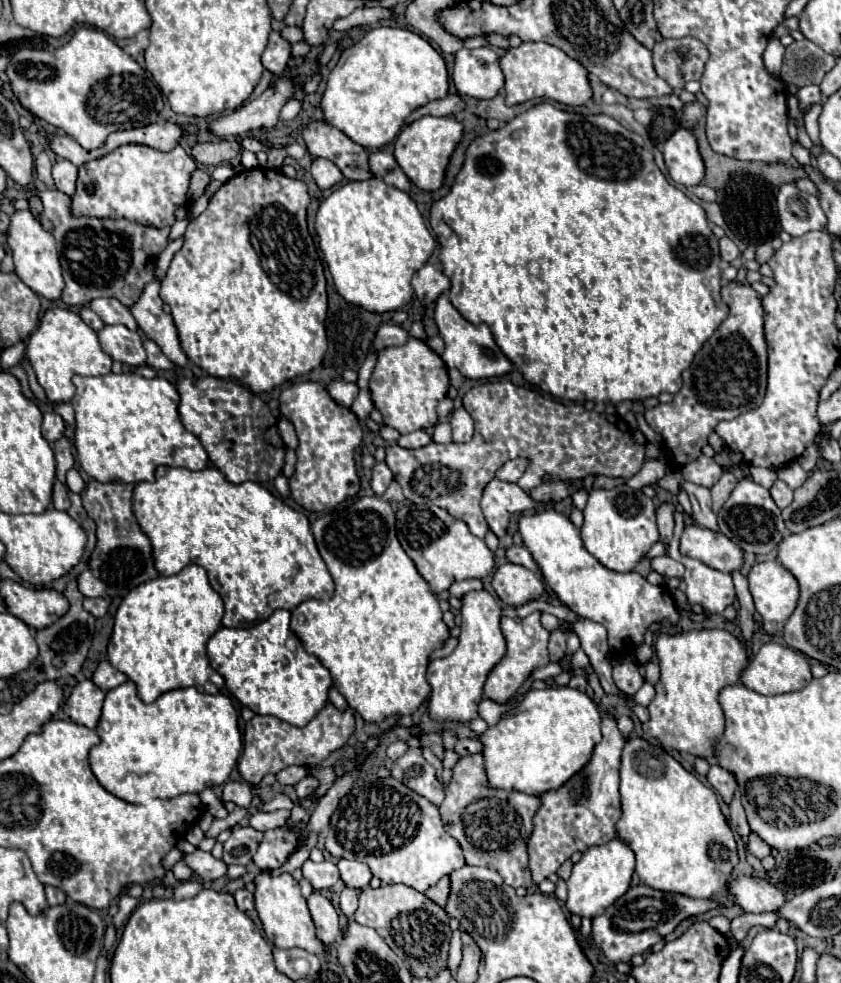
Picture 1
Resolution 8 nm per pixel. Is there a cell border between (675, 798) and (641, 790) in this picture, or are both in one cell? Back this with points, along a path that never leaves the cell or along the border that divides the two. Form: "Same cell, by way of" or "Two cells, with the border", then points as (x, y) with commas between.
Same cell, by way of (643, 798)

